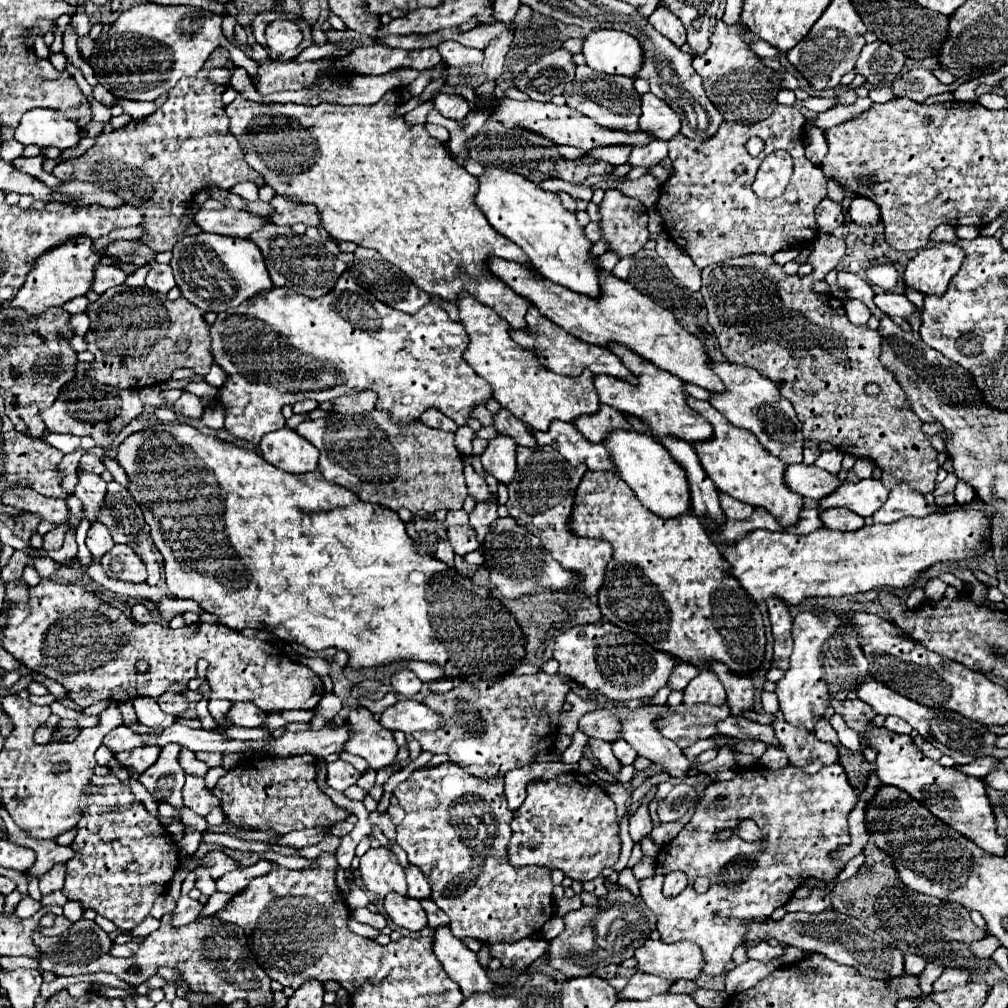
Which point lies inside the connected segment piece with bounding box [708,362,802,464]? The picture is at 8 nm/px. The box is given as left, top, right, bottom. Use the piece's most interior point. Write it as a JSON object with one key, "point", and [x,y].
{"point":[749,397]}

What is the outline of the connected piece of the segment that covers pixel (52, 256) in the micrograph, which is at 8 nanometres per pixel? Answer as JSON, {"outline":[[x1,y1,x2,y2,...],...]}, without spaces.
{"outline":[[88,236,70,238,64,244,54,246,52,250,46,250,40,258,34,260,24,286,18,290,10,306,20,306,28,310,28,314,42,314,50,306,62,306,64,302,76,296,84,296,94,284,94,272,100,260,102,260,102,254,92,248,92,240]]}

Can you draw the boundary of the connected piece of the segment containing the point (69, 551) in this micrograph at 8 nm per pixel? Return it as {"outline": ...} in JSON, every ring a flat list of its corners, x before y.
{"outline":[[74,532,72,534,66,534,64,538,64,544,60,550,46,551,40,549,39,553,41,556,50,557,52,560,58,560,58,562,68,562,72,558,76,558,76,540,74,540]]}

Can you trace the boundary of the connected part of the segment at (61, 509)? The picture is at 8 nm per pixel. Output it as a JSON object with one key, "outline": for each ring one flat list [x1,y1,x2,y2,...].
{"outline":[[14,484,12,488,4,490,2,502,16,510,26,510,36,518,54,522,58,526,68,524,68,518,70,518,70,510,62,498,46,498,38,494,34,488,22,486,22,484]]}

